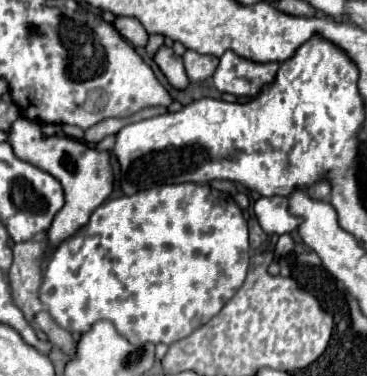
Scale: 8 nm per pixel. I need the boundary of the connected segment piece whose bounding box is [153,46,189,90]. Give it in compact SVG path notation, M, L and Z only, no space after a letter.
M161 46L153 60L155 60L155 64L161 68L161 72L165 74L165 78L169 80L169 84L171 84L175 90L185 90L185 88L189 86L189 76L187 76L187 72L185 72L183 60L181 60L181 56L177 56L171 48Z

